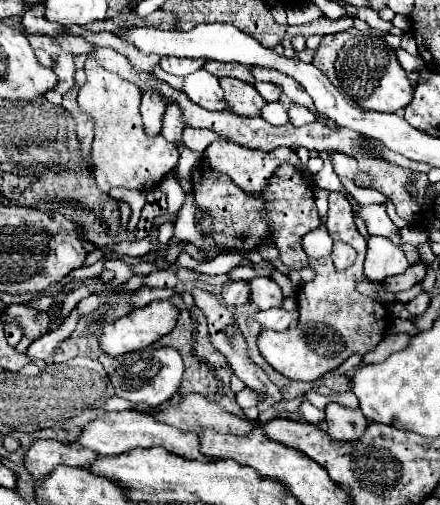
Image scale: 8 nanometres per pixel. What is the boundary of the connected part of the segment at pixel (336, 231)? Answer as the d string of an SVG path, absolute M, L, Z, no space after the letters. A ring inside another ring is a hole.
M329 193L329 215L326 225L333 241L347 241L349 245L353 243L353 249L357 251L355 263L345 271L337 271L331 257L309 259L309 267L315 269L315 279L301 285L297 291L299 321L285 331L263 329L257 339L263 359L275 371L295 381L317 381L327 371L337 369L349 355L365 355L367 351L375 349L377 343L383 341L391 319L389 311L377 297L365 297L357 291L357 283L369 281L363 273L367 241L359 235L353 221L351 205L341 193Z

